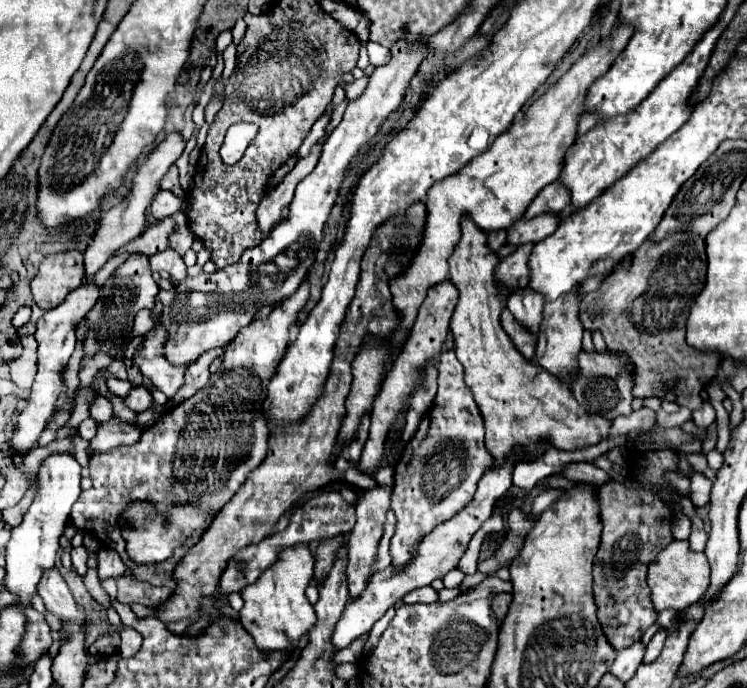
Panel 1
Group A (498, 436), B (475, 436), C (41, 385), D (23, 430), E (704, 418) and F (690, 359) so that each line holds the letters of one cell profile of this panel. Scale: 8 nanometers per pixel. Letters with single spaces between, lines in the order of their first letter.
A
B
C D
E
F

